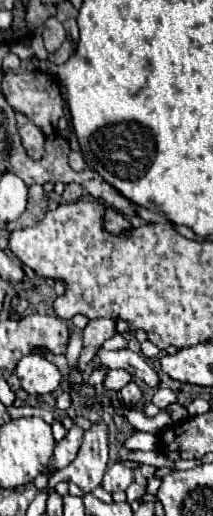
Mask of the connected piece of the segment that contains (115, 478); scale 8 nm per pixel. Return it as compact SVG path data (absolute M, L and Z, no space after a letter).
M116 461L102 477L102 487L108 491L108 493L114 493L114 491L124 491L130 483L132 483L132 477L134 477L134 471L124 467L120 461Z

